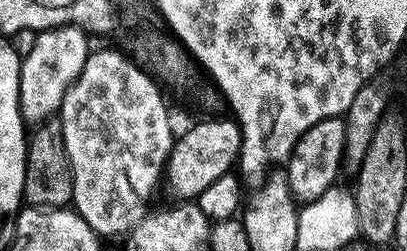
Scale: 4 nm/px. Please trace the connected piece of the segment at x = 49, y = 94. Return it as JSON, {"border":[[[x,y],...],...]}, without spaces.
{"border":[[[60,25],[57,29],[37,32],[33,50],[20,62],[20,116],[25,122],[38,123],[53,116],[59,110],[60,104],[64,102],[66,91],[84,70],[84,64],[90,52],[88,40],[90,40],[89,34],[79,25]]]}

